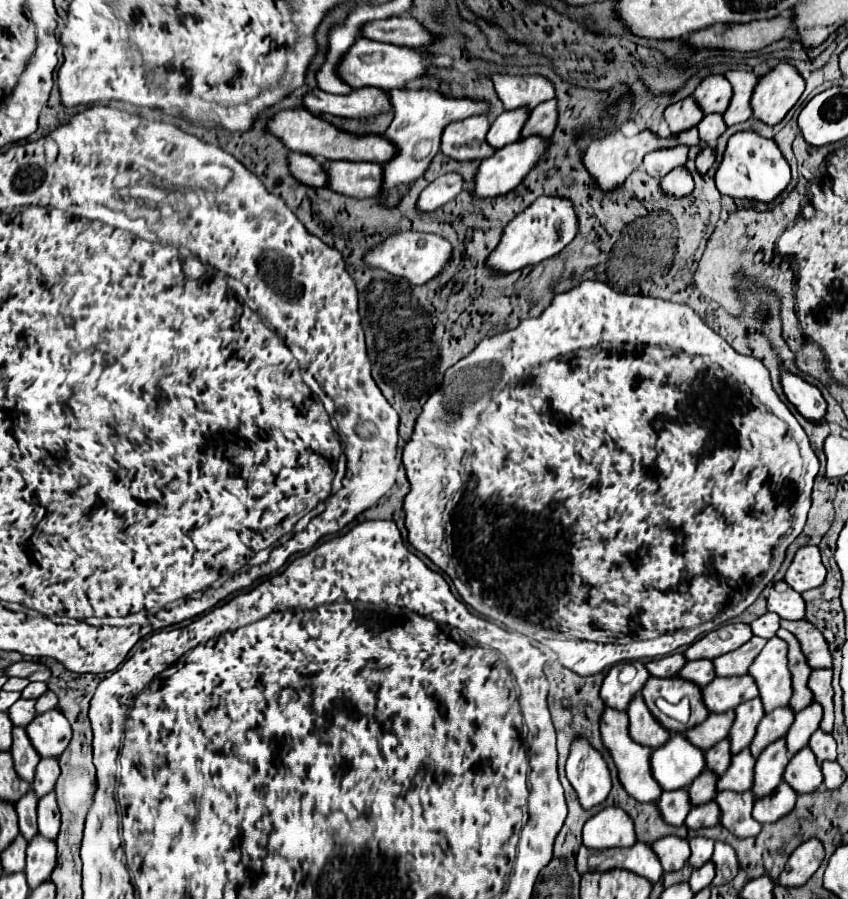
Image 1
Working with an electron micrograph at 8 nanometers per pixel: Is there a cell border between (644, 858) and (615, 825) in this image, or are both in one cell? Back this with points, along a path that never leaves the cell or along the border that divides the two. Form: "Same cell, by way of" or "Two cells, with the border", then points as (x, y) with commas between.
Two cells, with the border (603, 851), (613, 850), (616, 848), (631, 848), (633, 845), (635, 845), (636, 842)

